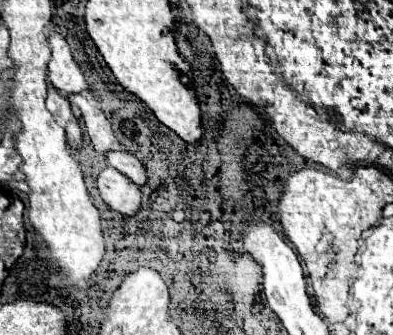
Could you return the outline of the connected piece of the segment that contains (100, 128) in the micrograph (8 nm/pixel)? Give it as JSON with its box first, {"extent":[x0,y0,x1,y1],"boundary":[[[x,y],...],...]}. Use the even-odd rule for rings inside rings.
{"extent":[69,95,127,155],"boundary":[[[69,95],[69,103],[71,105],[79,105],[81,113],[83,113],[83,121],[87,125],[87,133],[89,133],[89,137],[91,137],[93,147],[95,147],[97,153],[107,155],[109,151],[127,151],[117,141],[117,137],[113,135],[111,123],[109,123],[109,119],[105,117],[105,113],[99,107],[95,107],[83,95]]]}

